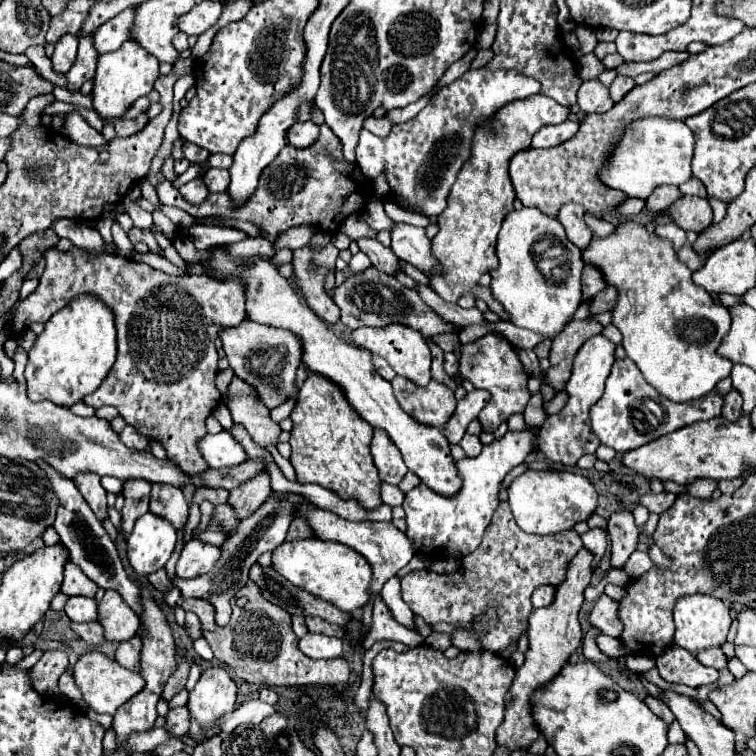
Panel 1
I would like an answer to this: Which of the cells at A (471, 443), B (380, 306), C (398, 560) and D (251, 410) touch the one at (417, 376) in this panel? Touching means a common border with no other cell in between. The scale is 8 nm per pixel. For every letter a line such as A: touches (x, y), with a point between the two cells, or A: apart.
A: apart
B: touches (393, 323)
C: apart
D: apart

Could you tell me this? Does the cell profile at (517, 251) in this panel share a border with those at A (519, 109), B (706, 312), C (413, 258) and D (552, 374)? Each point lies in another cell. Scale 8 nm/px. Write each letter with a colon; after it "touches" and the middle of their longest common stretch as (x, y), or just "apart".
A: touches (496, 241)
B: touches (581, 258)
C: apart
D: touches (561, 329)

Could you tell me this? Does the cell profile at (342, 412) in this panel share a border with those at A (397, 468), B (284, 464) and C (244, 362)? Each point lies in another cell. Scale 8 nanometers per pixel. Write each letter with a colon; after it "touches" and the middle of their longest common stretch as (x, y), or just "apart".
A: touches (372, 457)
B: touches (294, 469)
C: touches (297, 395)

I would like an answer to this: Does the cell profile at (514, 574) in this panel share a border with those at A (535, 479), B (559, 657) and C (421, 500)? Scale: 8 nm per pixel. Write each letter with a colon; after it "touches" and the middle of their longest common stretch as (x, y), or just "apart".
A: touches (532, 533)
B: touches (569, 566)
C: touches (483, 534)

